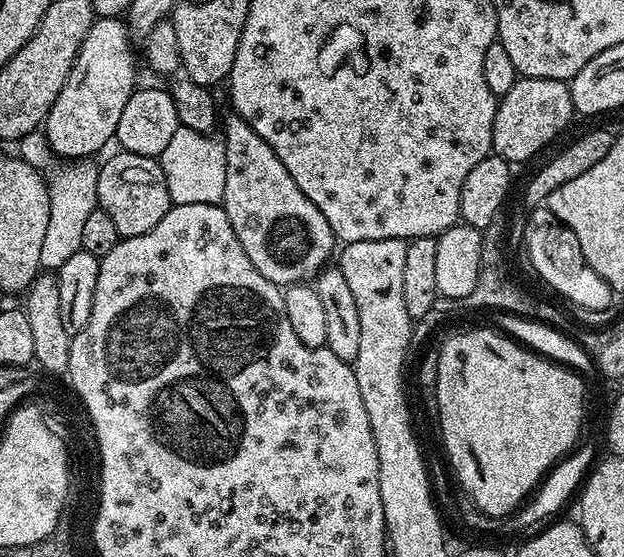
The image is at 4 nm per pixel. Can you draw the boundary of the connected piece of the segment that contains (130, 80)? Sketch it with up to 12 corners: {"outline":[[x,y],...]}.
{"outline":[[96,18],[45,120],[83,161],[115,139],[137,89],[122,18]]}

